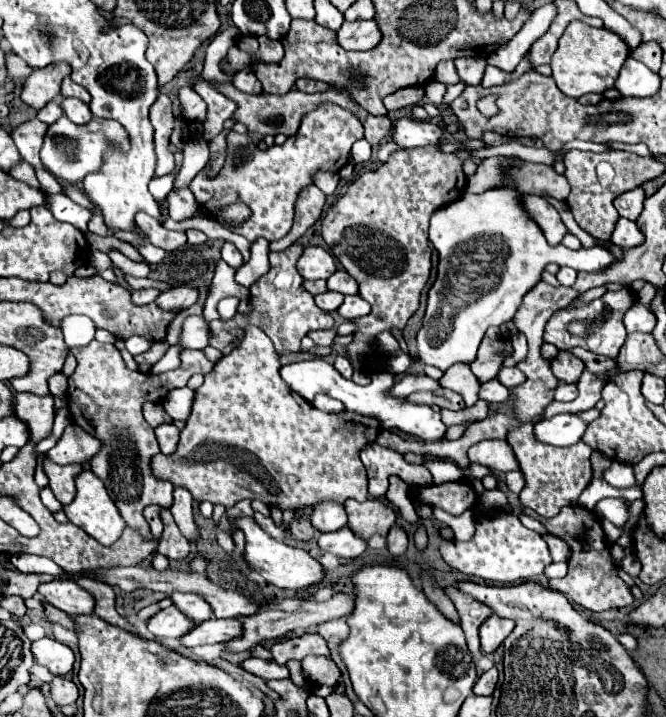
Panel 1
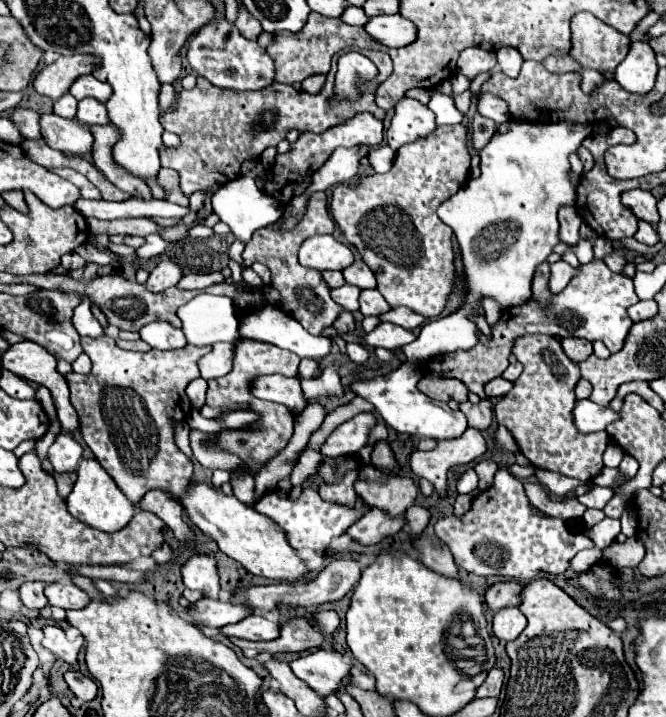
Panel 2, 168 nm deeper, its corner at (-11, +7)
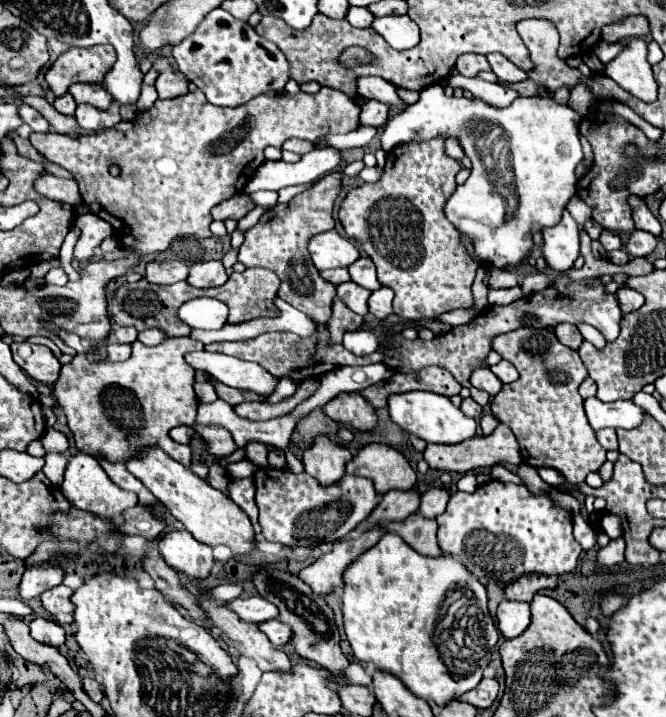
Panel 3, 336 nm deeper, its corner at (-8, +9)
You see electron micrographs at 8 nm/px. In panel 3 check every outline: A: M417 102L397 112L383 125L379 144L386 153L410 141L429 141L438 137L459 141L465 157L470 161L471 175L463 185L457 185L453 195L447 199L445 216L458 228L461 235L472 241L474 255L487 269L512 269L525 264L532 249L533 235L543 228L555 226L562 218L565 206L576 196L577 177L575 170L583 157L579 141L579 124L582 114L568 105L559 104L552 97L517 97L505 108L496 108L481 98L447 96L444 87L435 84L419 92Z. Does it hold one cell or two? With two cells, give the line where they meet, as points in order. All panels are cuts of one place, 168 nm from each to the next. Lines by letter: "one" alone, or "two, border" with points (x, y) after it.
A: one

